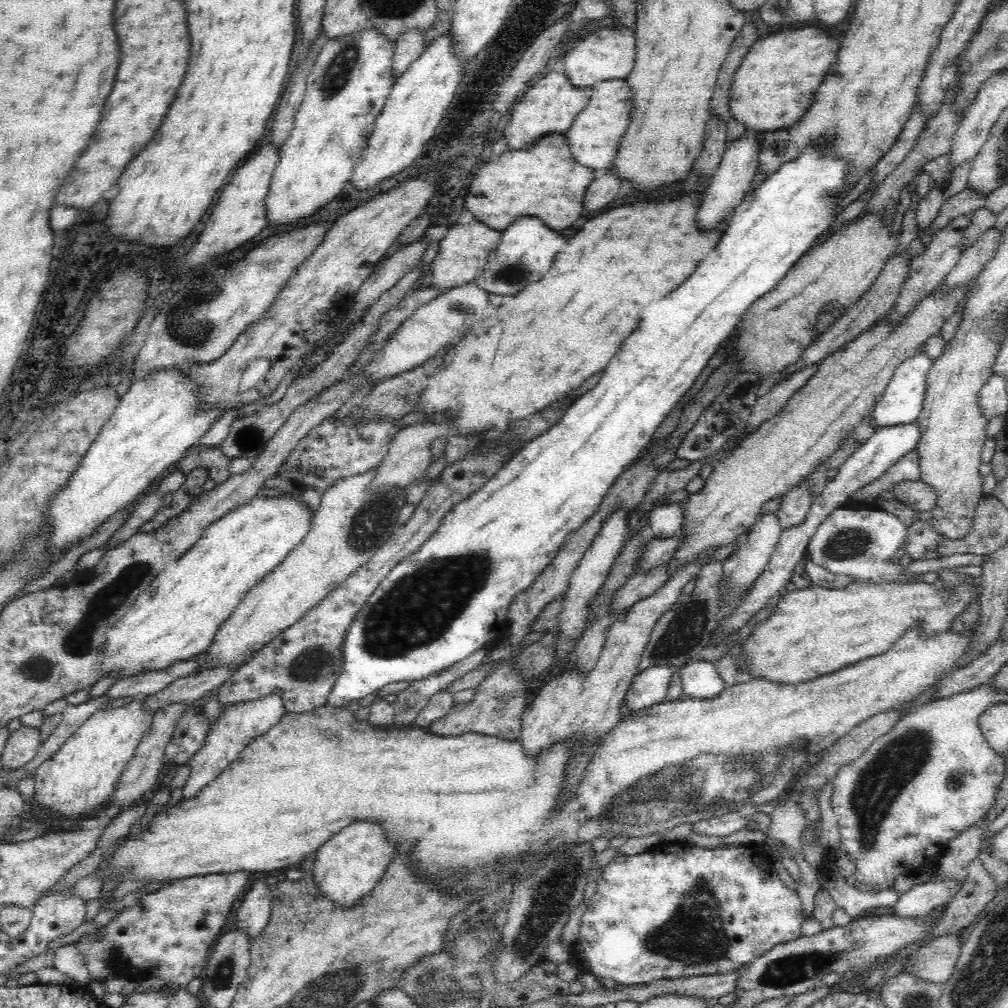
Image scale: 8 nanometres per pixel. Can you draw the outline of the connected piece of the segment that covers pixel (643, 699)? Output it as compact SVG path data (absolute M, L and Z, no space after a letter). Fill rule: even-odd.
M664 665L651 666L636 673L622 703L628 710L636 712L664 702L672 675L672 669Z

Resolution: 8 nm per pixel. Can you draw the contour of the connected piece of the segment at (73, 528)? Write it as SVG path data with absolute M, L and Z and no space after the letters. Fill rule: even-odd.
M174 369L152 373L150 377L136 379L120 398L116 410L108 422L104 423L96 440L90 444L88 452L80 460L80 466L68 478L68 486L59 491L49 503L50 524L52 524L52 548L64 548L78 544L80 538L96 533L108 518L126 507L138 494L143 492L166 468L185 456L190 446L196 444L210 426L220 418L216 410L196 413L196 383L194 375L187 376L187 381Z

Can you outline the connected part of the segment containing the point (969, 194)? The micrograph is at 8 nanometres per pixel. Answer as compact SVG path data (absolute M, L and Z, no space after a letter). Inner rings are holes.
M964 189L945 200L938 216L932 220L930 229L932 229L932 232L936 232L947 225L956 215L968 215L970 212L976 212L976 210L985 206L986 199L986 195L980 195L972 189Z

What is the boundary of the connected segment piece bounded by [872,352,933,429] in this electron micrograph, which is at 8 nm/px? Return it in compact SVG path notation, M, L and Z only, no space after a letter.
M919 352L910 358L904 359L893 373L888 386L876 402L873 410L875 428L887 428L887 426L907 425L914 422L924 402L924 392L926 390L926 380L932 366L933 360L925 352Z

